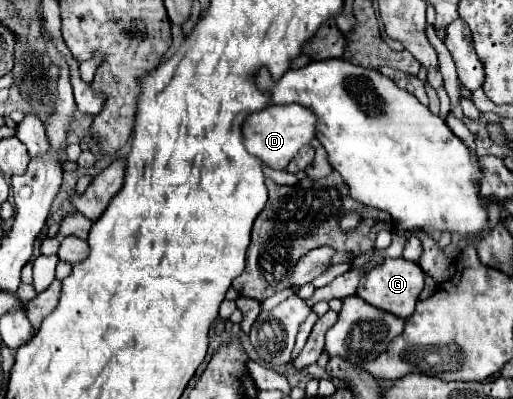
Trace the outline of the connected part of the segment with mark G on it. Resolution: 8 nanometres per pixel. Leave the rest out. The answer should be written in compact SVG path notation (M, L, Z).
M387 258L381 266L369 270L357 288L357 296L369 302L371 306L377 306L397 318L407 320L415 312L415 304L419 300L419 294L425 286L425 272L417 262L409 262L405 258Z

